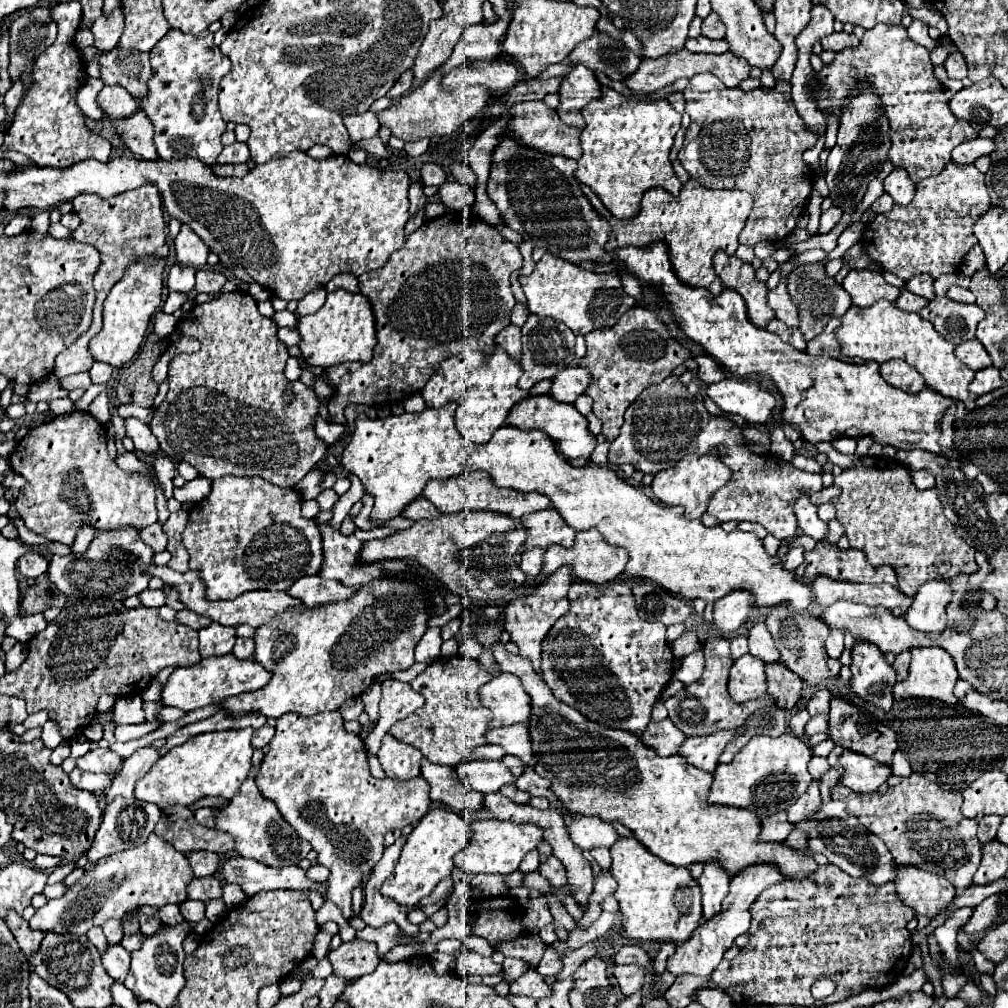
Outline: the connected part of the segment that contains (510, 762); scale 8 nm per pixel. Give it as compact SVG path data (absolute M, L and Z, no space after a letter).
M506 755L506 757L502 759L502 763L514 773L514 777L520 777L520 775L524 773L524 763L522 763L518 757L514 757L514 755Z

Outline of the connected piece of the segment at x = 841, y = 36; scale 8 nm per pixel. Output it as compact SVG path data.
M832 33L826 39L822 39L822 49L830 49L830 51L842 51L846 47L856 47L860 43L860 39L854 33Z

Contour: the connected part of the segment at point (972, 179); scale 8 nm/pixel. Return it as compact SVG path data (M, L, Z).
M950 163L940 175L922 179L916 185L916 195L910 205L906 205L906 207L894 205L892 211L876 215L876 219L872 223L868 223L864 229L862 245L864 245L864 251L868 253L868 257L872 261L876 261L884 271L890 271L906 281L920 273L928 273L928 275L932 275L932 279L938 279L944 273L958 271L962 257L978 243L974 239L972 227L978 221L978 217L984 215L988 209L990 209L990 197L986 191L984 173L980 173L974 165Z

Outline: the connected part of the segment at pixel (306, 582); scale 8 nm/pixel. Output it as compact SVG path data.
M310 575L304 579L298 579L290 589L288 595L300 599L308 607L318 607L318 605L330 605L338 601L346 601L354 597L358 589L346 587L338 581L323 579L320 575Z

